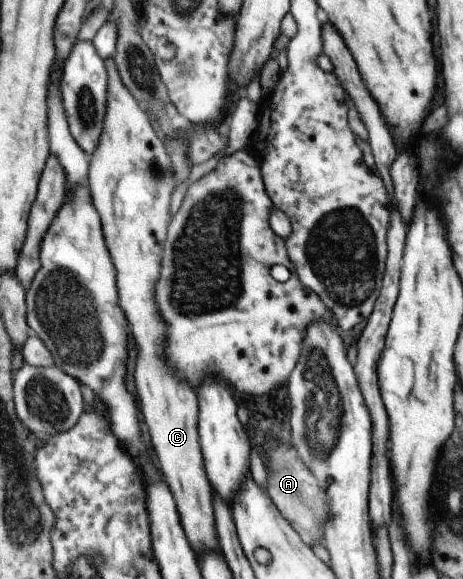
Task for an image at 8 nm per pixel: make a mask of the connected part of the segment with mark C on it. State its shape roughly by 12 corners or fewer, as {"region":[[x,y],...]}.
{"region":[[106,58],[88,183],[138,345],[134,377],[196,555],[220,553],[194,391],[154,305],[176,187]]}

